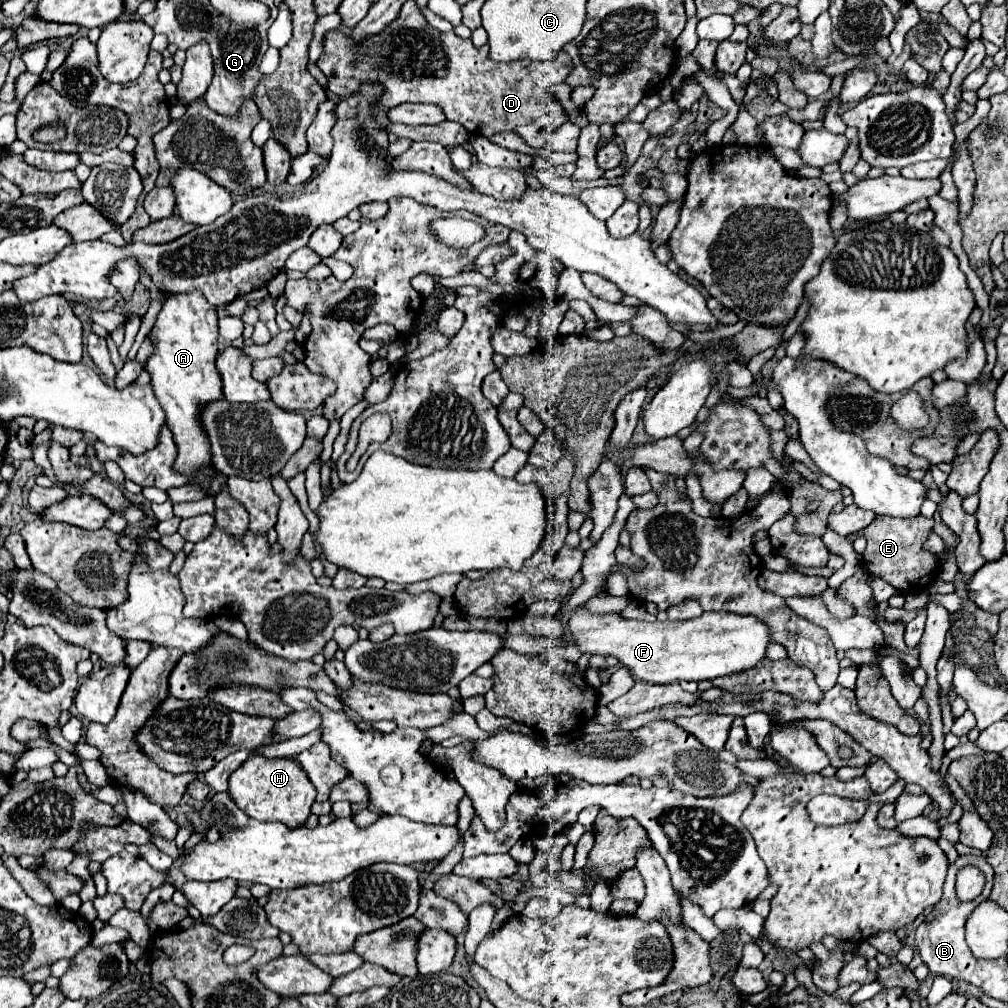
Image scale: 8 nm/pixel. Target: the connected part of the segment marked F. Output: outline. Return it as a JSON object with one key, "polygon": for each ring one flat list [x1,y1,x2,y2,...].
{"polygon":[[586,604,578,606,568,620,566,636,582,654,600,654,600,656,614,656,622,666,626,666,634,678,650,684,670,684,680,680,694,680,694,682,712,682,718,676,726,676,732,672,742,672,754,668,756,662,766,658,766,648,772,642,768,634,768,626,760,622,760,618,732,614,732,612,704,612,692,620,654,620,654,622,640,622,628,620,622,614,594,614,588,610]]}

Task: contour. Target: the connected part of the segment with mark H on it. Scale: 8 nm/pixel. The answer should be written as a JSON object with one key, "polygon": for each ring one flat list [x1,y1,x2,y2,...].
{"polygon":[[252,752,248,760,232,772,228,792,238,808,242,808,250,818,266,822,278,820,290,828,304,824,310,816,310,806,316,800,316,788,294,758,266,758,258,752]]}

